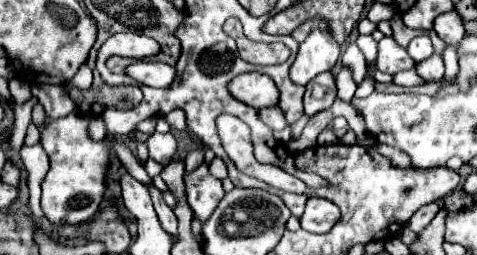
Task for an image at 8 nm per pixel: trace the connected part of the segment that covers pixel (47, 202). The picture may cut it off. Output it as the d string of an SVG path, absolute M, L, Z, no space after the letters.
M70 113L60 121L48 121L40 127L42 145L50 157L50 171L42 181L42 209L52 225L80 225L98 211L106 191L104 175L108 171L108 147L88 137L88 117Z

